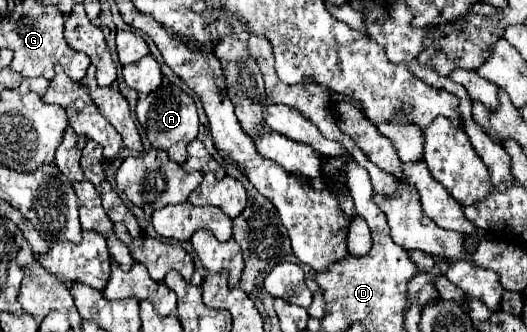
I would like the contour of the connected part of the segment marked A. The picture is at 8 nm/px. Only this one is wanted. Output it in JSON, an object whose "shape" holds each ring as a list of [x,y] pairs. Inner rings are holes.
{"shape":[[[164,82],[158,90],[154,90],[152,94],[146,94],[138,100],[136,106],[136,116],[140,126],[146,130],[146,136],[152,144],[152,148],[156,150],[164,150],[168,152],[170,160],[184,164],[188,154],[186,154],[186,146],[196,138],[198,134],[198,112],[196,112],[196,104],[194,100],[182,92],[180,88]]]}

